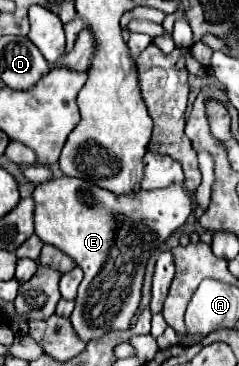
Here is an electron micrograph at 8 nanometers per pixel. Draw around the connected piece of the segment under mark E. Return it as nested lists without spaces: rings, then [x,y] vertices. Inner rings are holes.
[[[62,176],[36,186],[34,202],[36,236],[44,244],[52,244],[68,254],[84,272],[70,320],[78,338],[82,342],[90,342],[102,338],[106,332],[126,330],[130,326],[130,320],[140,306],[142,282],[150,254],[156,244],[164,244],[166,238],[170,238],[186,222],[194,200],[180,184],[116,196],[86,180]],[[124,226],[136,226],[136,258],[114,256],[128,252],[128,248],[122,248],[124,242],[120,242],[120,232],[128,232]]]

